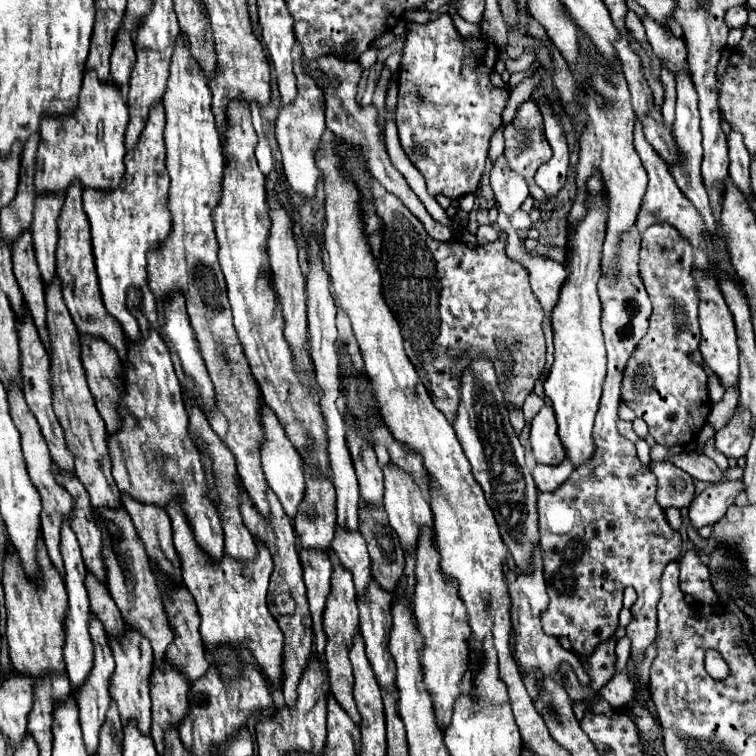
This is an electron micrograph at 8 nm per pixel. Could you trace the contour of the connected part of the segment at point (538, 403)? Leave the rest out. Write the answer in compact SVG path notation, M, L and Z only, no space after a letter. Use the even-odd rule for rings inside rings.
M533 392L533 394L529 394L527 396L527 400L525 400L525 404L523 404L523 414L525 414L525 426L529 426L531 424L531 420L535 418L535 414L541 410L545 406L545 402Z

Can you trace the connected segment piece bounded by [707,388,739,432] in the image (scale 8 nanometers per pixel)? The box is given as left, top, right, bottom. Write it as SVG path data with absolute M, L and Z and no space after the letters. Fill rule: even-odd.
M731 388L729 392L725 392L725 396L721 398L721 402L713 404L707 422L713 426L715 432L717 432L719 428L723 428L723 424L727 424L727 420L731 420L731 414L735 414L737 398L739 398L737 388Z

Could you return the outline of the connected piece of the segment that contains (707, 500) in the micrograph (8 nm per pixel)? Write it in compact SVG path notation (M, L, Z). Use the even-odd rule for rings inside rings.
M741 480L709 484L689 506L689 520L699 530L703 526L711 526L725 516L725 510L733 504L735 496L741 492Z

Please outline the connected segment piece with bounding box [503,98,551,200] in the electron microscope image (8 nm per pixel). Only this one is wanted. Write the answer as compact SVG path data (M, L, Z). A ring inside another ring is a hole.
M529 98L529 100L525 100L525 102L519 104L513 122L511 122L509 126L505 126L503 136L505 136L505 156L507 156L509 166L513 168L513 172L521 174L521 176L527 180L531 196L533 196L535 200L541 200L541 188L535 184L533 176L535 176L537 168L551 158L551 146L549 146L549 142L547 142L547 138L545 138L541 108L539 108L539 104L537 104L533 98Z

